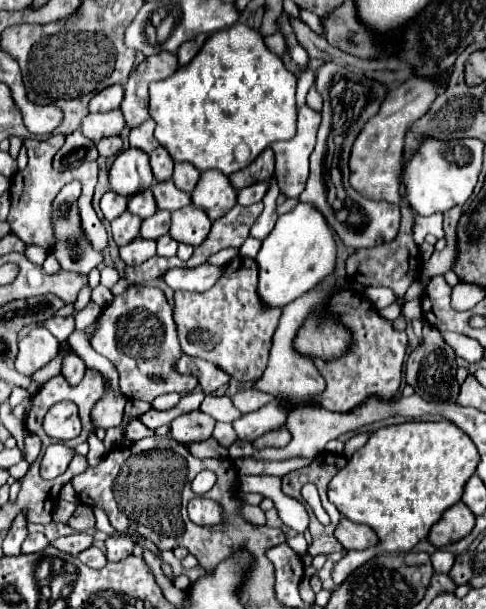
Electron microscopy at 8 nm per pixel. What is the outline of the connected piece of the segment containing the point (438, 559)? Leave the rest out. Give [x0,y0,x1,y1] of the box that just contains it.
[431,551,455,573]

